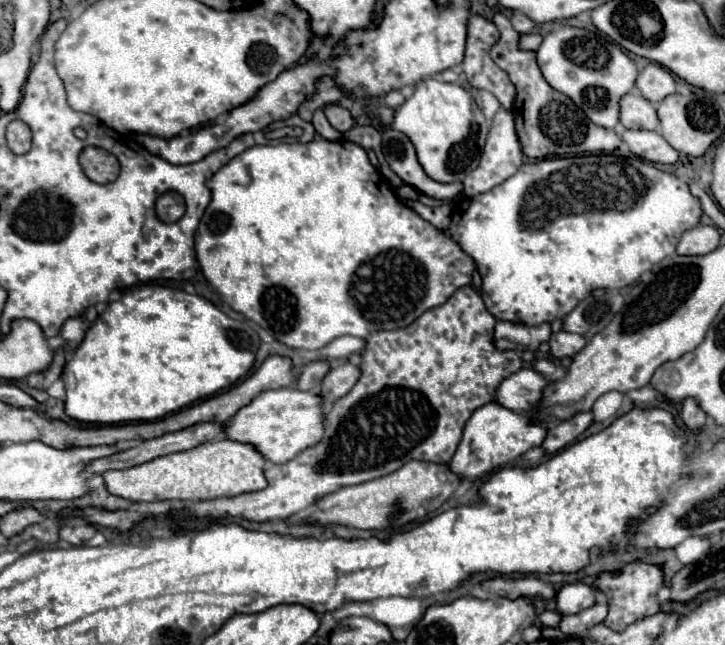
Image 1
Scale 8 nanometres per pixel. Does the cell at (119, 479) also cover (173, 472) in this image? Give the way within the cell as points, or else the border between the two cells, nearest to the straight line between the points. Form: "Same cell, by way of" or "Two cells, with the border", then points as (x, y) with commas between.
Same cell, by way of (131, 490), (163, 465)

